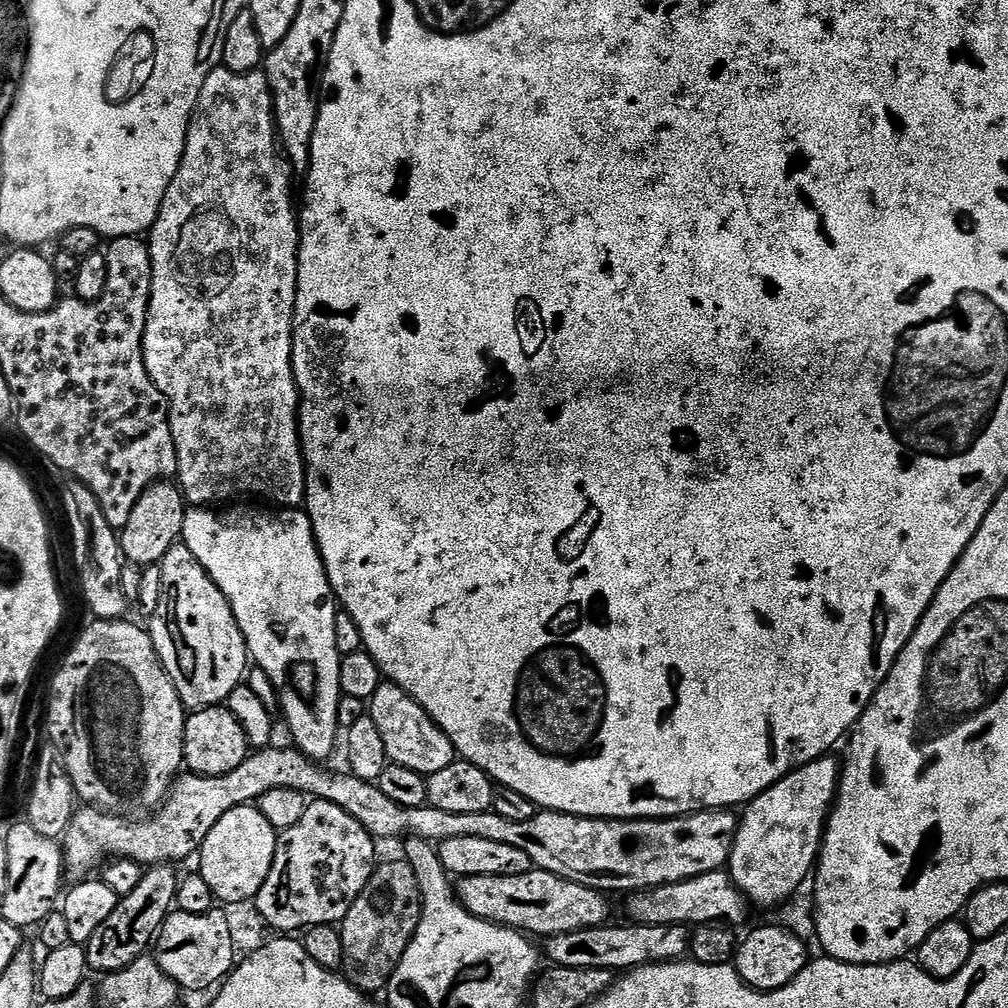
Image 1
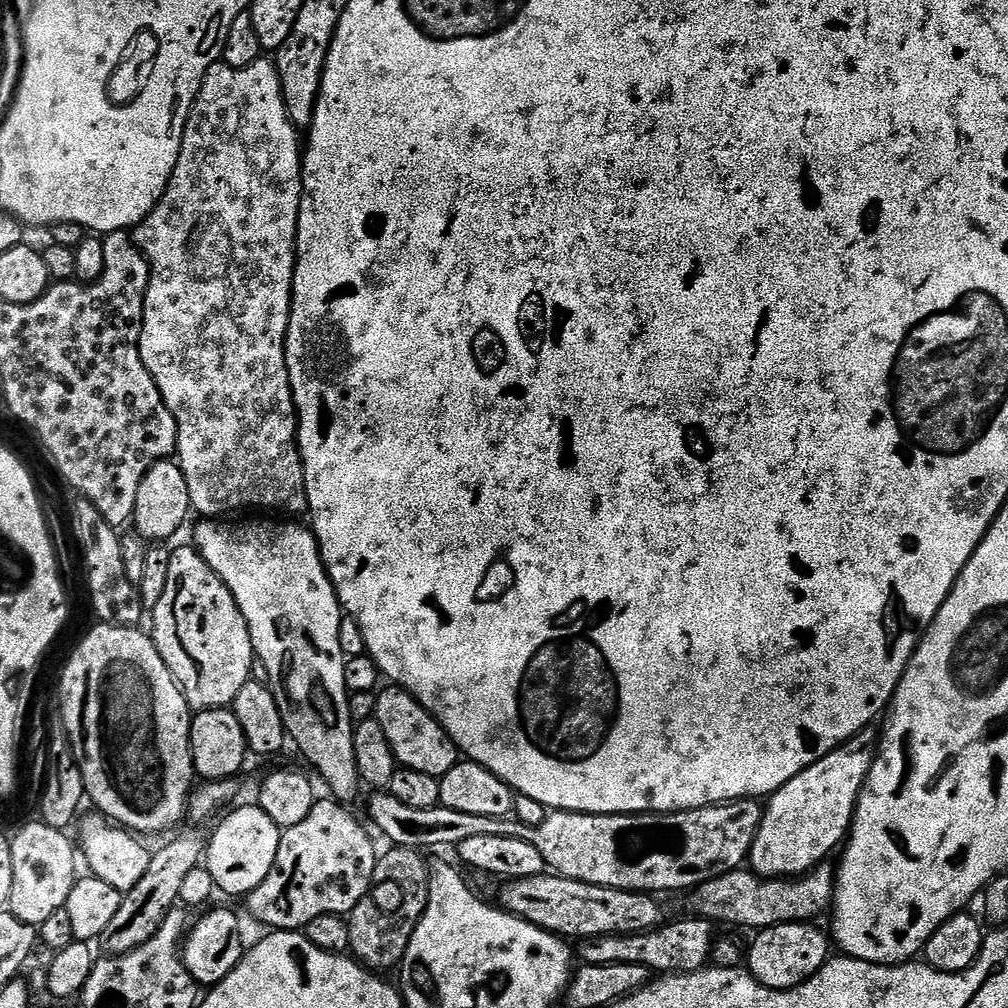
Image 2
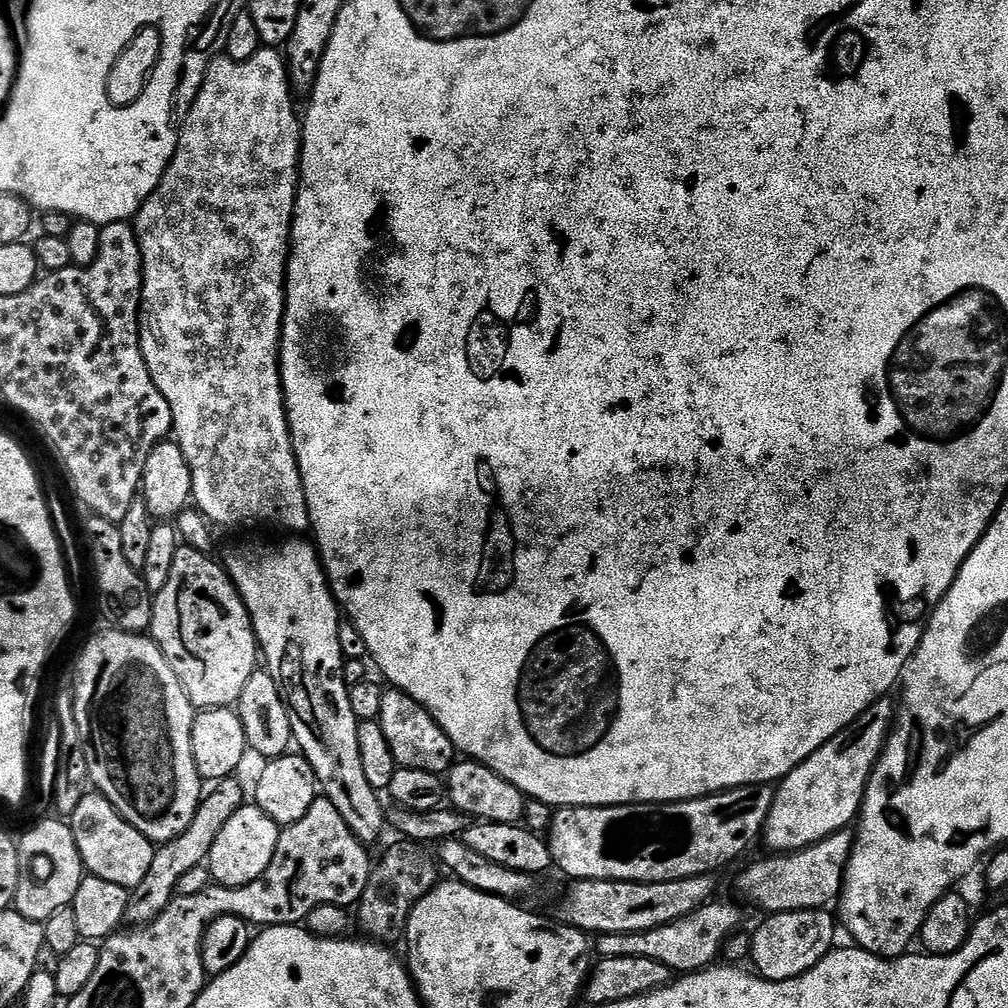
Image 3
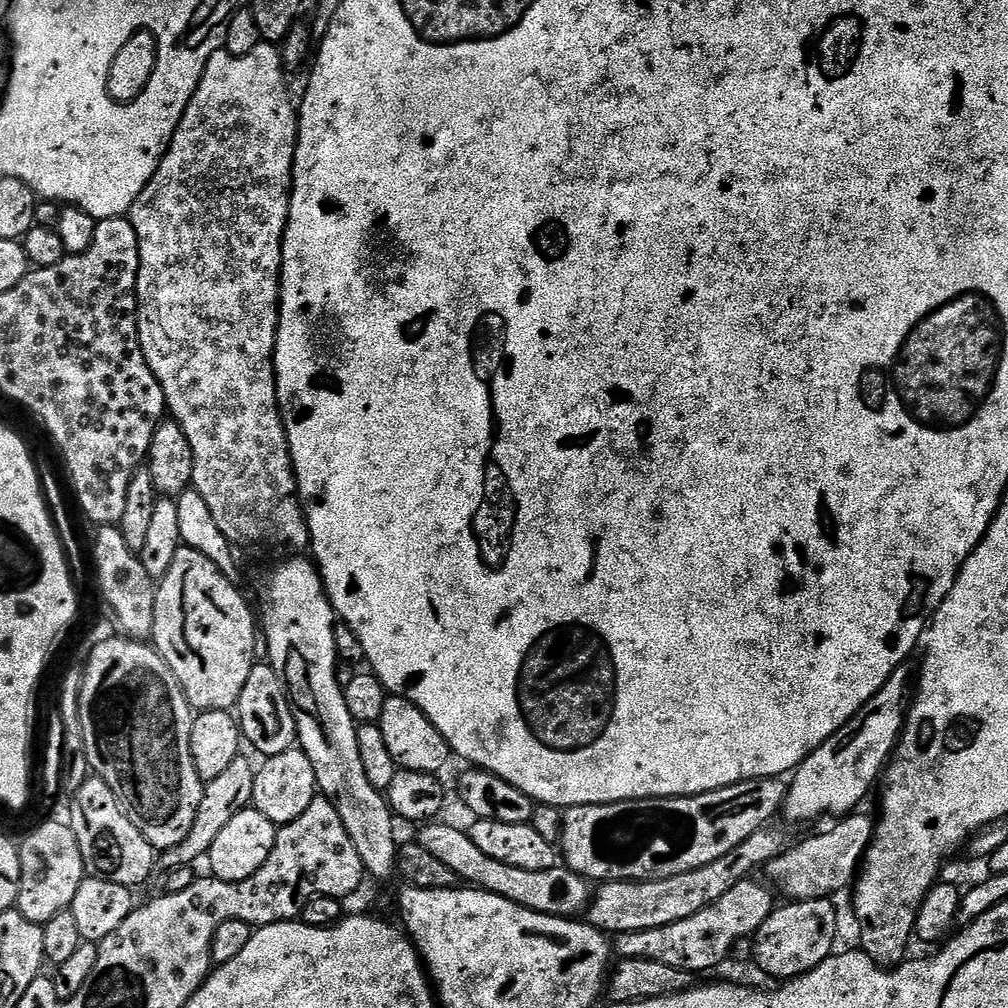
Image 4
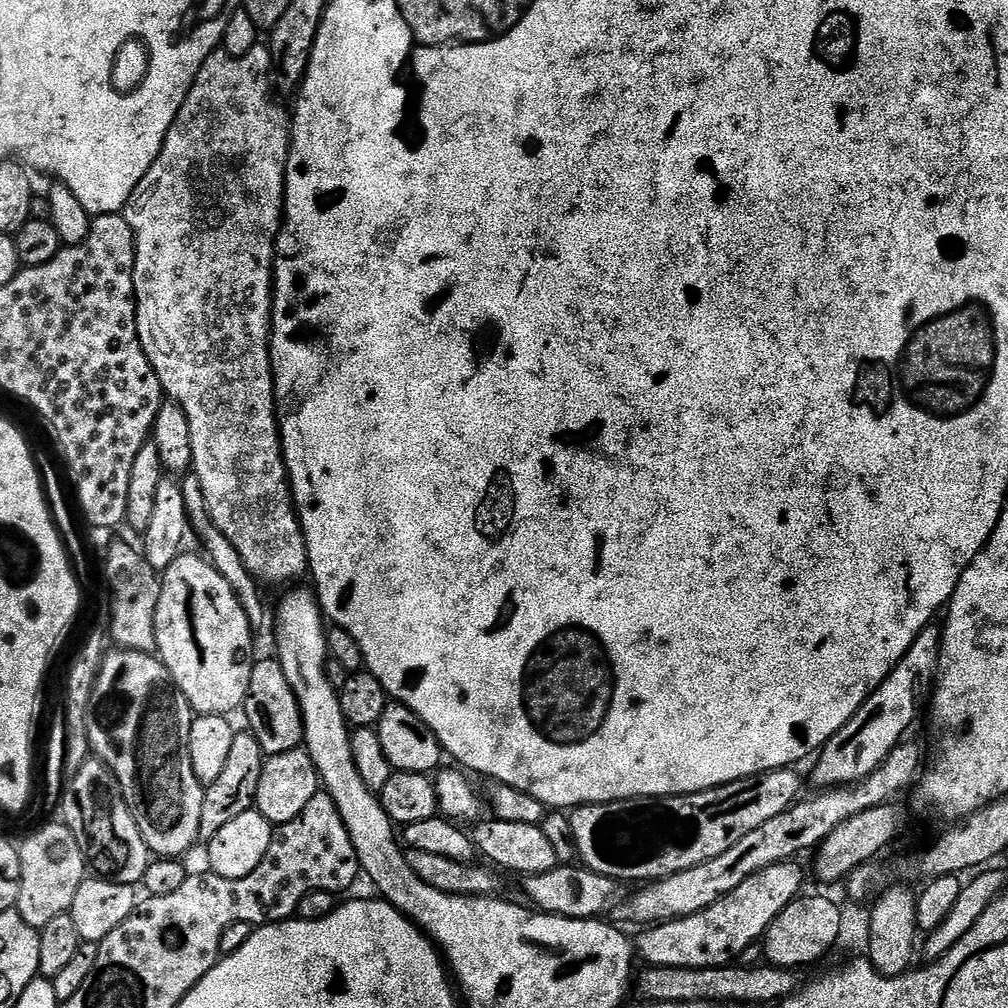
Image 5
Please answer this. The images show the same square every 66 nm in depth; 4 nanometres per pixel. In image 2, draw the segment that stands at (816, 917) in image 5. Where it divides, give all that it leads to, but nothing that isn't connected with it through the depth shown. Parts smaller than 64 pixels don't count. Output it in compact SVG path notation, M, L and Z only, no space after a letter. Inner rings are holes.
M797 922L759 929L753 935L756 937L753 938L752 945L749 943L746 948L747 971L762 986L779 992L783 988L793 988L808 980L830 958L829 937L825 933L824 937L816 926L812 922Z

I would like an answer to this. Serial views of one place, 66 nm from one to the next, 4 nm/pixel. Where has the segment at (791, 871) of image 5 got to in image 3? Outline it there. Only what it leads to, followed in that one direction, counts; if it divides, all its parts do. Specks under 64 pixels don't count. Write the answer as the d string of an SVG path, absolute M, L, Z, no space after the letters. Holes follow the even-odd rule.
M709 902L694 910L686 918L678 918L666 926L645 932L609 932L595 941L594 948L604 958L652 958L673 974L703 972L721 959L724 943L741 927L739 903Z

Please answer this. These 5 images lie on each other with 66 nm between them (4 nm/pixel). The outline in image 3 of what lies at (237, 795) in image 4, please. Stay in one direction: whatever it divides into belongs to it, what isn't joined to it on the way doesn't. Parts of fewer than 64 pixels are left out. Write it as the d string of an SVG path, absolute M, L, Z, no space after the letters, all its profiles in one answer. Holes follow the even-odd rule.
M236 778L219 781L213 787L216 789L209 796L207 793L201 799L190 826L186 826L186 830L182 830L182 834L178 834L167 844L161 844L155 849L151 870L138 887L131 889L128 909L124 915L124 919L129 925L143 926L154 918L158 918L158 914L162 910L166 910L166 906L172 900L172 897L177 895L176 887L179 879L184 874L189 873L190 870L201 867L207 861L208 851L214 846L218 834L222 834L226 822L230 822L230 818L234 818L236 811L244 807L246 803L244 788L238 781L239 779Z

